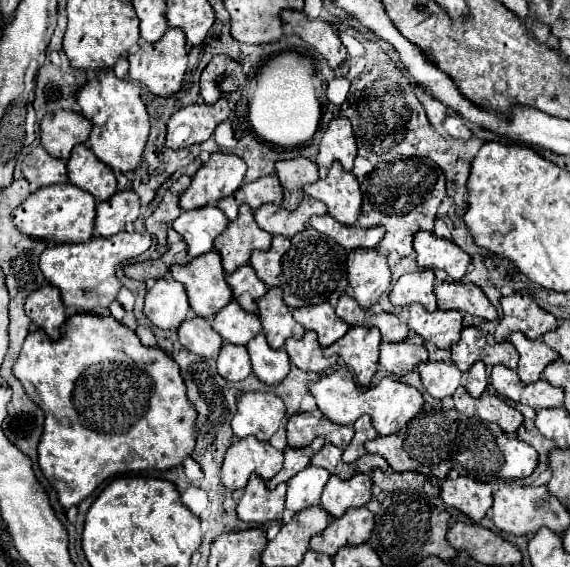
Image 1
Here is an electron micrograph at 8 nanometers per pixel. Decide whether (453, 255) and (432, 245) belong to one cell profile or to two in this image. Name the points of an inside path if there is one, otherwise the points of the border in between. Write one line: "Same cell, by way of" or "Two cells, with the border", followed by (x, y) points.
Same cell, by way of (448, 256)

